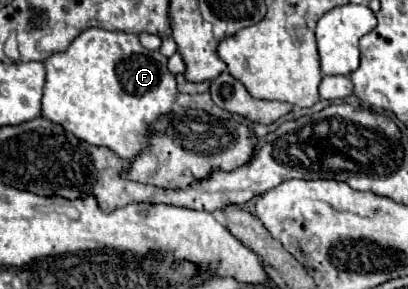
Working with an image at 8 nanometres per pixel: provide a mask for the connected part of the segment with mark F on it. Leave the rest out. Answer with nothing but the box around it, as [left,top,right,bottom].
[42,28,176,158]

